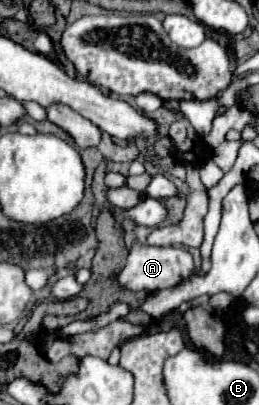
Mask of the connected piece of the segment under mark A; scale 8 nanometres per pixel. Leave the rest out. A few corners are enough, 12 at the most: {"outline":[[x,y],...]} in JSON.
{"outline":[[134,240],[118,282],[152,292],[192,276],[188,250]]}

